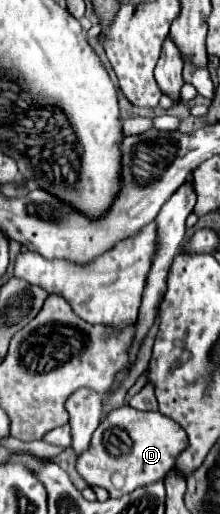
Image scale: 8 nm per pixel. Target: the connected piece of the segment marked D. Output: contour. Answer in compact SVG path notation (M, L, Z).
M122 405L110 411L100 423L92 437L90 451L78 457L76 469L88 485L100 485L108 489L110 497L122 497L136 487L162 479L186 447L188 437L184 429L170 417L164 417L160 411L138 411L130 405Z

